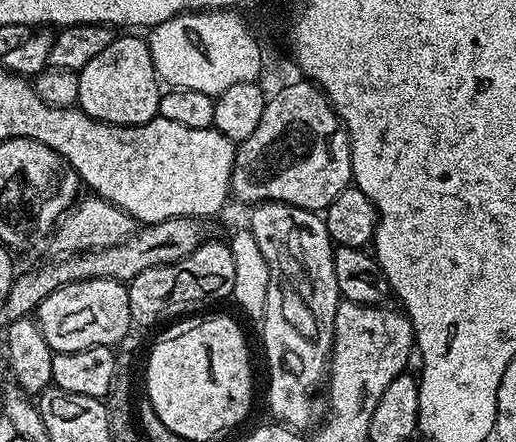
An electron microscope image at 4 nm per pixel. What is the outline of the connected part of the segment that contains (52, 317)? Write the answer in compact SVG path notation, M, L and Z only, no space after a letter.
M88 279L80 283L68 283L52 291L52 295L48 295L48 299L38 305L36 320L44 335L44 343L48 343L48 347L55 353L75 353L97 345L117 346L117 341L124 340L126 332L132 329L126 285L112 279Z

